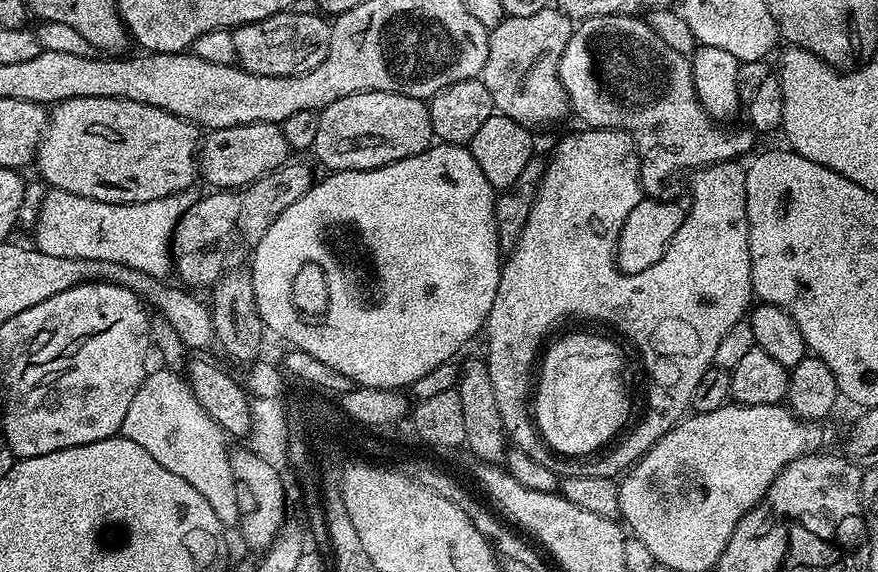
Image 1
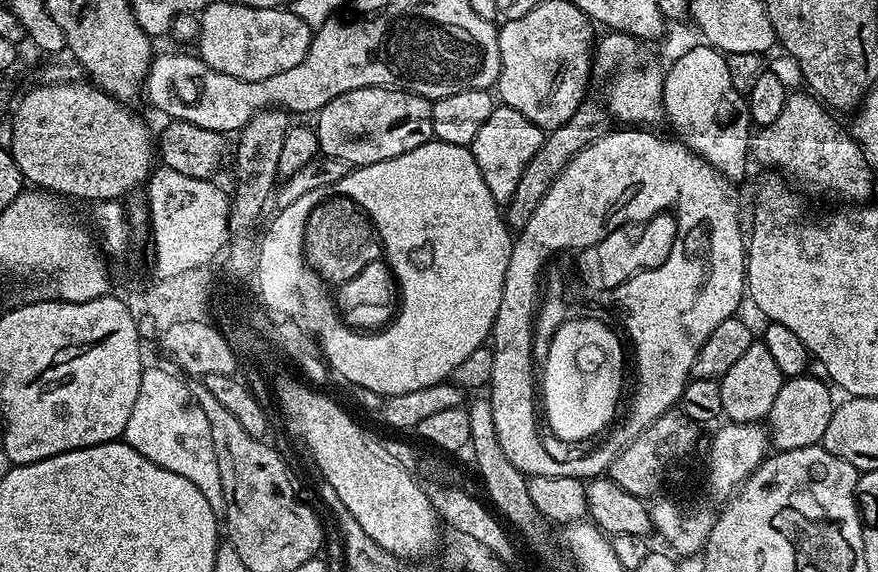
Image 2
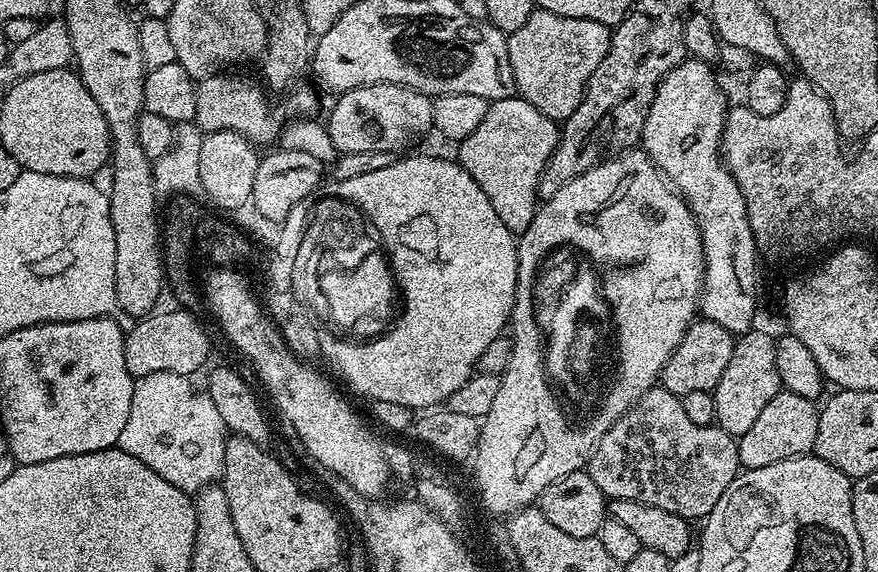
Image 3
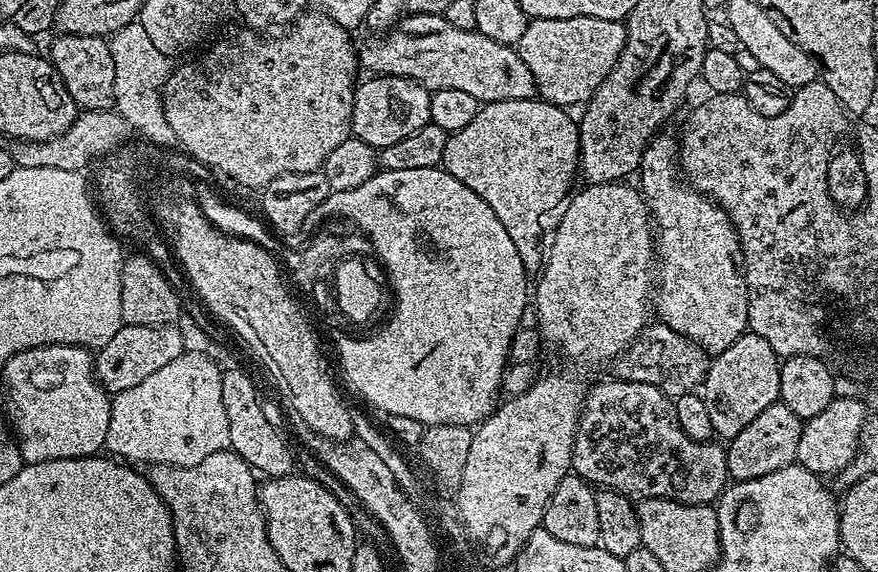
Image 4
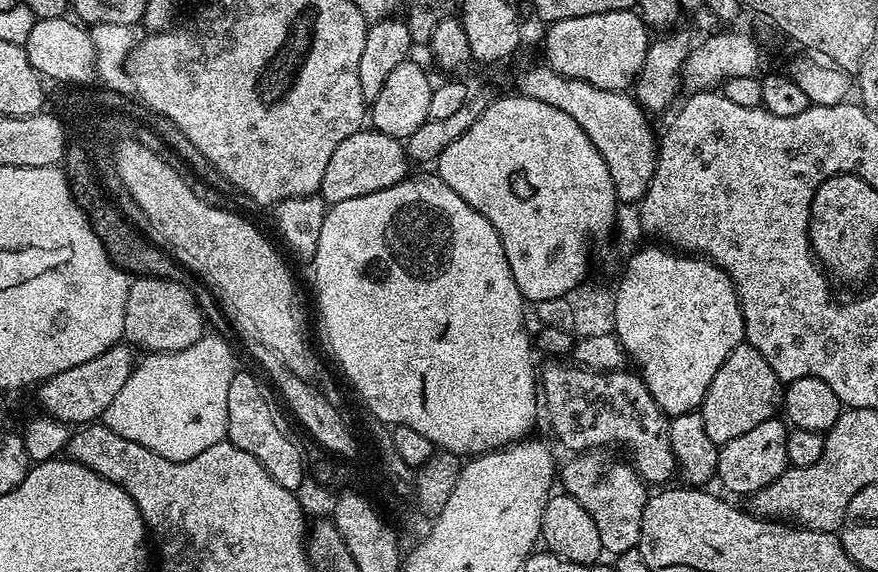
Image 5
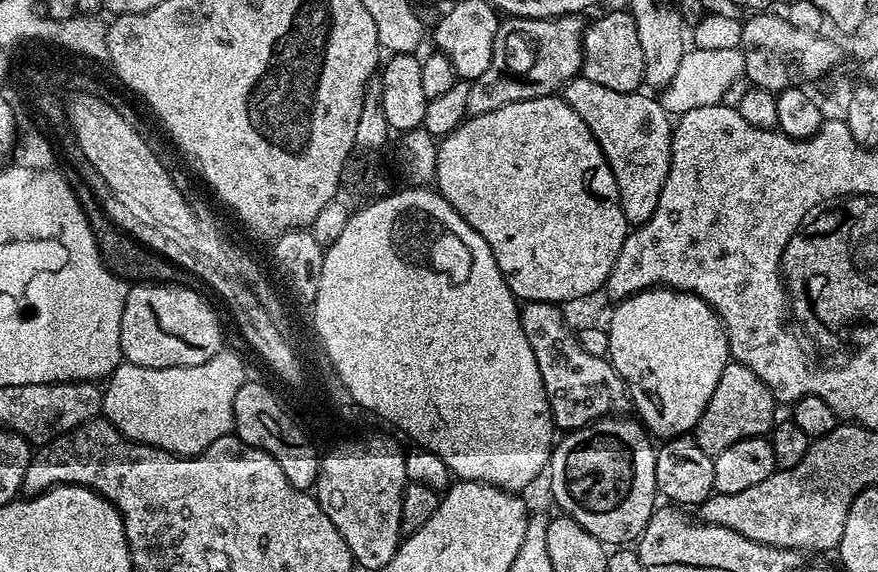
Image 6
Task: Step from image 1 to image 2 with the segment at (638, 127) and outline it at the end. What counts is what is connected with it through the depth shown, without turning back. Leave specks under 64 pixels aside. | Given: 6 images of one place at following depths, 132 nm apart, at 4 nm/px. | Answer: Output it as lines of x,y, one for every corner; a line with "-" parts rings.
611,30
603,33
605,36
595,41
592,54
592,69
590,71
590,84
601,96
603,107
608,109
609,117
613,121
621,120
624,126
656,126
659,120
665,119
664,114
664,77
666,75
665,65
660,65
660,60
651,52
645,41
626,34
625,32
614,32

